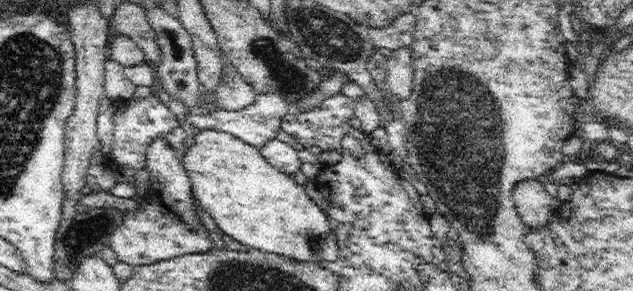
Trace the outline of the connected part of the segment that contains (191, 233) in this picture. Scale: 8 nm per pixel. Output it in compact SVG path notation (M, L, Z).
M164 135L153 138L146 150L147 170L150 172L149 190L145 198L136 203L134 210L126 210L124 221L118 225L116 233L111 237L110 249L118 256L117 260L136 267L211 250L212 240L209 239L208 229L200 222L195 212L196 199L183 160L176 156L174 148L168 144Z

